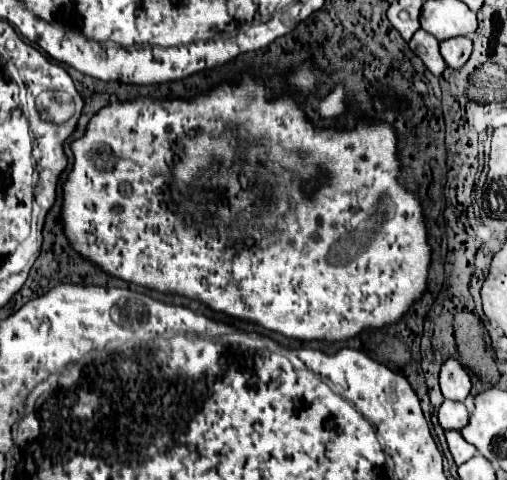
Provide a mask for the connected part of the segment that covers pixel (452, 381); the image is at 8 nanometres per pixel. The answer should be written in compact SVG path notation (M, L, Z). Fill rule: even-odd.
M447 358L443 362L439 384L441 384L443 396L447 400L457 400L457 402L463 402L471 390L471 378L457 358Z

